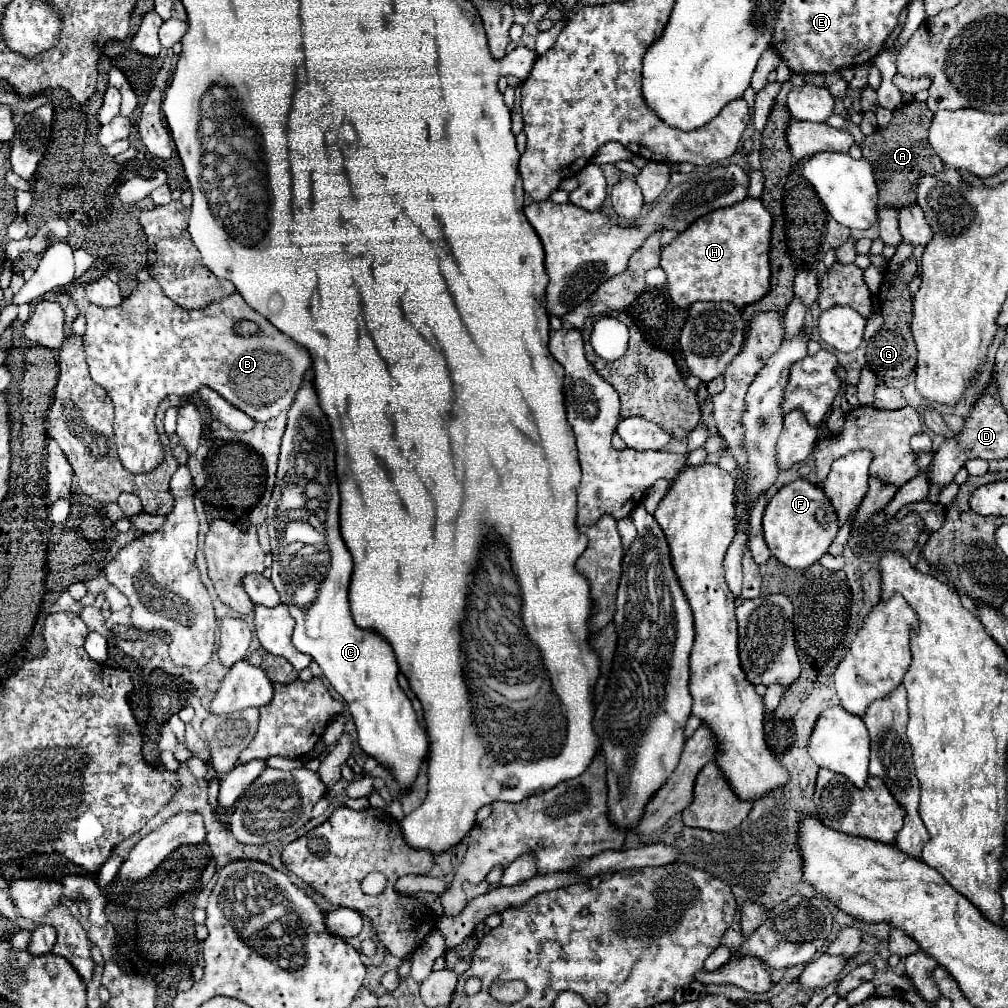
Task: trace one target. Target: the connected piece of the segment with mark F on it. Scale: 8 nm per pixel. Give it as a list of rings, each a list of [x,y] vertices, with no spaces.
[[[797,479],[775,493],[765,507],[763,529],[771,553],[791,569],[807,569],[819,561],[839,531],[837,515],[831,503],[827,503],[823,491],[807,479]]]

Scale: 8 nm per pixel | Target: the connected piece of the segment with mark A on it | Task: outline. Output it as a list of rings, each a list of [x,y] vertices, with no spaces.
[[[907,101],[899,107],[901,111],[893,111],[893,117],[887,127],[877,129],[873,135],[865,137],[859,145],[863,157],[873,165],[877,189],[879,189],[879,207],[895,207],[901,209],[905,205],[915,203],[915,181],[921,173],[939,173],[943,171],[943,163],[939,163],[937,155],[931,151],[927,143],[927,127],[931,125],[933,113],[925,103]]]

